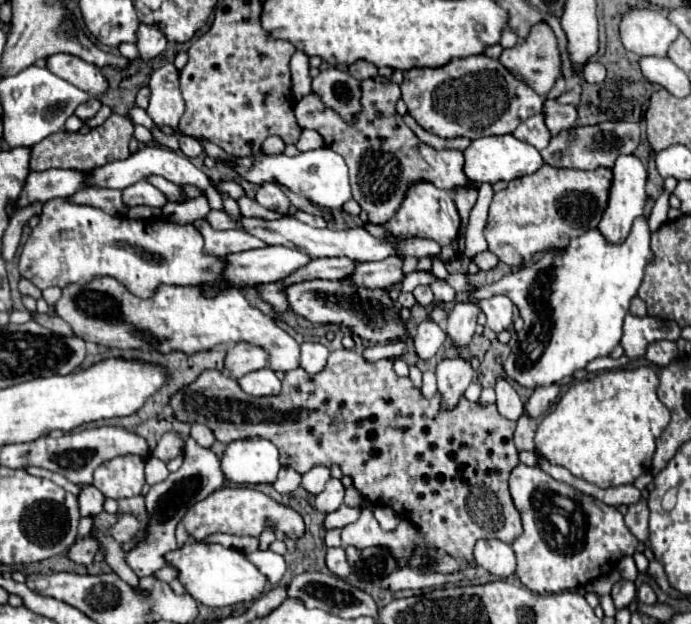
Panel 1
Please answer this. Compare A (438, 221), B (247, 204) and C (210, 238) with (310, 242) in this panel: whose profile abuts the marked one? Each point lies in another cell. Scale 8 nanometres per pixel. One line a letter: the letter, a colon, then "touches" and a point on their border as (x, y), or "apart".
A: touches (399, 233)
B: touches (259, 216)
C: touches (234, 229)

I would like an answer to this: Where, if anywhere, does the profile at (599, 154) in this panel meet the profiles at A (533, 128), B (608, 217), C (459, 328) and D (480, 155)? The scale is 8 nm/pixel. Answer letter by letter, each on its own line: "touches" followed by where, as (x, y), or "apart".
A: touches (546, 145)
B: touches (618, 156)
C: apart
D: touches (541, 157)

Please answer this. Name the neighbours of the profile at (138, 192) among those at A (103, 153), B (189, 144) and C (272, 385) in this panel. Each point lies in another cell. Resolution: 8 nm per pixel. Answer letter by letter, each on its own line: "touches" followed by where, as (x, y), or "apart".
A: apart
B: apart
C: apart

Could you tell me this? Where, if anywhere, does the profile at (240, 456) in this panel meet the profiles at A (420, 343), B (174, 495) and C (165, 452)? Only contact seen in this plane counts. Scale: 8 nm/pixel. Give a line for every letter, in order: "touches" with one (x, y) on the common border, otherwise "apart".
A: apart
B: touches (222, 469)
C: apart

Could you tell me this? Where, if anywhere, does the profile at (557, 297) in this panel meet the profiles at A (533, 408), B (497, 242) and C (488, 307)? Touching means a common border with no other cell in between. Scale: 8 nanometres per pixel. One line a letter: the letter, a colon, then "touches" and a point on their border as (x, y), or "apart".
A: touches (545, 385)
B: touches (569, 239)
C: touches (506, 296)

